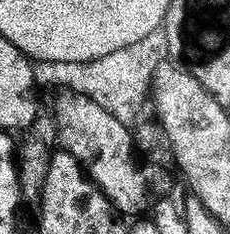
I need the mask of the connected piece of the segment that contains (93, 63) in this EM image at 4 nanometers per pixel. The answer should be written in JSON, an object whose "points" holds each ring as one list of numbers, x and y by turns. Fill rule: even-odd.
{"points":[[161,29,151,31,151,35,143,35,143,39,138,39,136,43,127,43,127,47,119,47,119,51,111,51,111,55,103,55,103,59,91,59,83,63,67,63,66,65,57,65,57,77,61,81,66,81,68,88,75,93,82,93,91,99,95,99,95,103,99,103,99,107,103,107,107,111,111,111,111,115,115,115,115,119,126,123,133,123,133,120,141,113,145,101,150,100,151,90,153,87,153,73,156,71,159,63,169,57,169,48,167,47,167,39]]}

